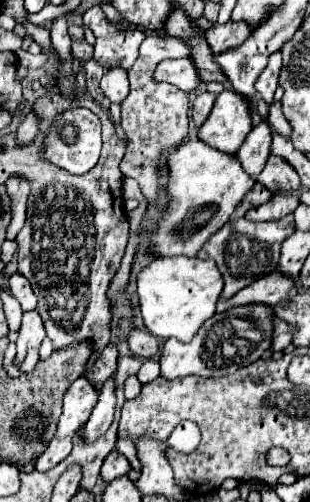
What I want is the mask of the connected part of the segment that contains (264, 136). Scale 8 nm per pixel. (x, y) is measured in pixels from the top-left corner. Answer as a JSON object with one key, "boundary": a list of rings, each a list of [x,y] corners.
{"boundary":[[[261,121],[259,125],[255,125],[251,129],[251,133],[243,141],[241,149],[237,151],[237,157],[243,165],[243,169],[253,179],[257,179],[257,175],[261,173],[269,153],[271,153],[271,127],[267,121]]]}

